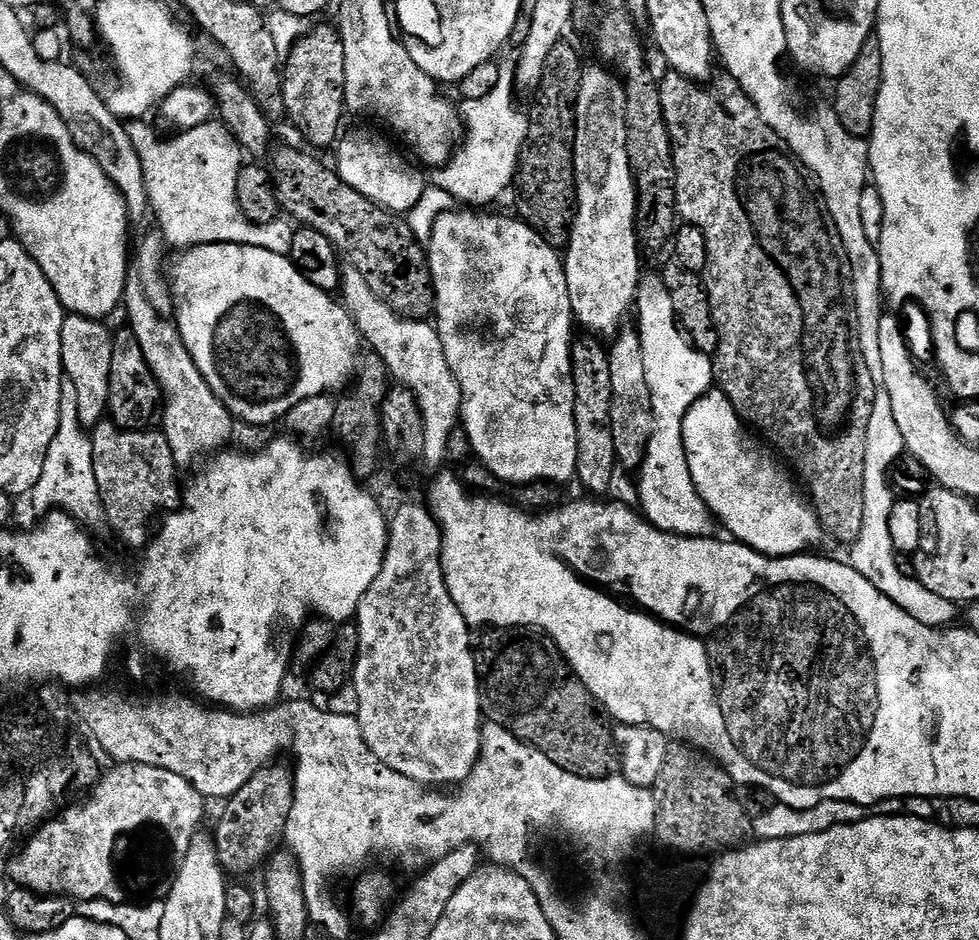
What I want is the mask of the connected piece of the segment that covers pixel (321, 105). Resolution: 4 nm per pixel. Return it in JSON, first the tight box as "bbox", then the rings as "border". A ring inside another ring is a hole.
{"bbox":[282,27,346,149],"border":[[[313,27],[290,50],[290,54],[283,61],[282,71],[287,123],[292,123],[313,144],[313,149],[331,149],[342,132],[340,119],[346,116],[346,58],[339,31],[335,27]]]}

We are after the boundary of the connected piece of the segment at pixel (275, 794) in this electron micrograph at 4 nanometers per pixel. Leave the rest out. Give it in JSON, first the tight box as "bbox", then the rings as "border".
{"bbox":[214,762,295,878],"border":[[[273,762],[258,770],[258,774],[254,774],[254,778],[250,778],[250,782],[238,790],[238,794],[228,797],[223,805],[224,813],[216,824],[214,843],[218,862],[229,877],[244,878],[247,872],[254,871],[256,867],[257,871],[272,855],[283,837],[290,810],[294,806],[295,785],[293,769],[283,768],[280,762]]]}

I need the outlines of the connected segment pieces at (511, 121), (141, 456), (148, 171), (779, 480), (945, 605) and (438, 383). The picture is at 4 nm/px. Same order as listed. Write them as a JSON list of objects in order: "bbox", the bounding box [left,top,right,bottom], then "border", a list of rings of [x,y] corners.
[{"bbox":[406,67,528,242],"border":[[[501,67],[498,83],[490,94],[485,98],[463,99],[459,103],[458,112],[466,127],[466,138],[464,140],[463,137],[448,163],[435,169],[432,178],[430,176],[431,185],[433,182],[437,188],[425,187],[420,200],[406,214],[417,240],[426,242],[431,239],[434,222],[455,207],[452,197],[466,203],[463,205],[482,208],[482,205],[498,199],[507,189],[509,191],[515,183],[521,146],[528,133],[527,113],[520,112],[512,101],[515,83],[515,71],[511,67]]]},{"bbox":[91,418,182,550],"border":[[[105,418],[91,429],[92,453],[94,454],[94,478],[98,478],[98,494],[104,503],[104,515],[107,527],[112,527],[120,535],[124,544],[129,544],[137,550],[143,549],[150,539],[148,527],[156,515],[167,513],[175,509],[182,500],[182,488],[176,485],[176,471],[178,465],[170,446],[166,442],[163,431],[137,430],[125,432],[116,427],[111,419]]]},{"bbox":[140,120,293,256],"border":[[[211,120],[196,127],[194,131],[177,133],[170,138],[172,139],[152,139],[146,146],[143,145],[140,155],[149,209],[159,222],[157,225],[162,231],[165,243],[169,247],[180,248],[179,250],[206,244],[245,244],[288,256],[292,245],[293,225],[284,218],[276,218],[264,224],[251,223],[238,204],[238,174],[244,165],[244,152],[229,129],[221,121]]]},{"bbox":[680,390,826,556],"border":[[[710,390],[705,396],[698,398],[694,406],[690,406],[680,432],[684,435],[690,478],[698,494],[706,502],[713,517],[723,527],[724,524],[728,527],[727,535],[733,541],[745,544],[747,548],[752,548],[763,556],[798,556],[809,550],[819,549],[816,547],[819,546],[820,539],[825,539],[826,533],[816,516],[816,509],[803,495],[796,496],[797,481],[793,473],[751,431],[744,431],[748,431],[744,421],[736,413],[736,408],[728,401],[724,392]]]},{"bbox":[850,386,958,628],"border":[[[882,386],[877,387],[874,398],[874,410],[870,414],[870,426],[866,426],[866,478],[864,479],[864,501],[866,514],[862,518],[862,534],[851,545],[850,563],[862,578],[869,580],[886,598],[890,598],[910,618],[922,622],[931,628],[943,628],[951,625],[958,612],[957,605],[951,600],[938,598],[915,575],[904,576],[896,565],[898,553],[890,538],[890,510],[894,503],[894,489],[890,483],[892,465],[905,455],[906,449],[902,430],[898,430],[898,421],[894,419],[894,410],[890,407],[890,394]]]},{"bbox":[342,266,460,464],"border":[[[348,266],[342,272],[342,303],[352,316],[363,343],[388,367],[388,375],[397,385],[408,388],[420,407],[426,426],[423,463],[440,464],[448,452],[452,431],[457,431],[460,419],[460,387],[446,362],[444,347],[435,327],[423,320],[407,320],[386,306],[366,286],[366,278]]]}]

